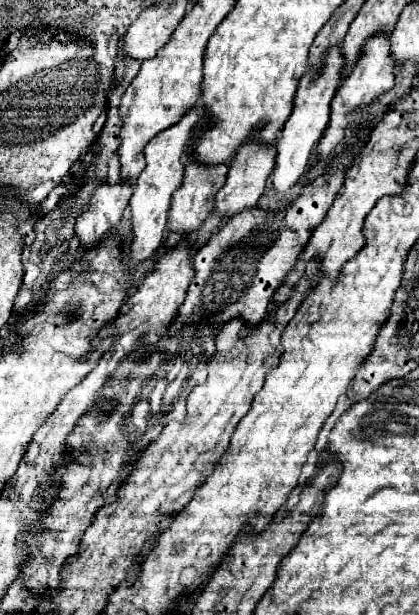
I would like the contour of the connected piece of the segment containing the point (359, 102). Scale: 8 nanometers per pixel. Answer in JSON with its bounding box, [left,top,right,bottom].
[315,34,395,158]

